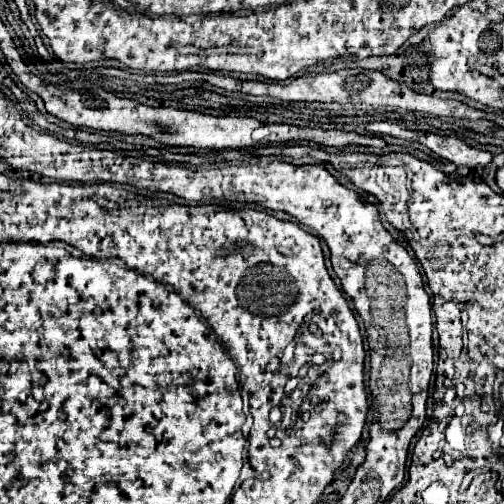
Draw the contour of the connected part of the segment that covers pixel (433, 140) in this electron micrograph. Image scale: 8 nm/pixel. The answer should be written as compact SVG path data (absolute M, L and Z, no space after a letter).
M395 128L393 137L405 138L405 140L417 140L421 144L425 144L429 150L433 150L437 156L451 160L453 164L459 166L487 166L491 162L491 154L473 146L467 146L463 140L455 138L455 136L441 136L433 132L415 132L406 128Z

